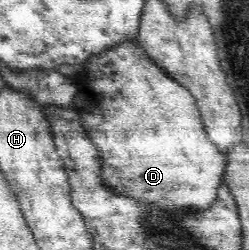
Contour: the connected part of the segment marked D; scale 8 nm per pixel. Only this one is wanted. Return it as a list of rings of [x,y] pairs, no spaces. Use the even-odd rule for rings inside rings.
[[[137,39],[91,57],[83,67],[71,110],[79,115],[88,140],[99,151],[102,184],[119,196],[136,197],[136,201],[146,206],[150,214],[165,210],[166,214],[207,210],[211,202],[215,202],[217,190],[223,184],[227,154],[207,138],[191,91],[151,61]]]

